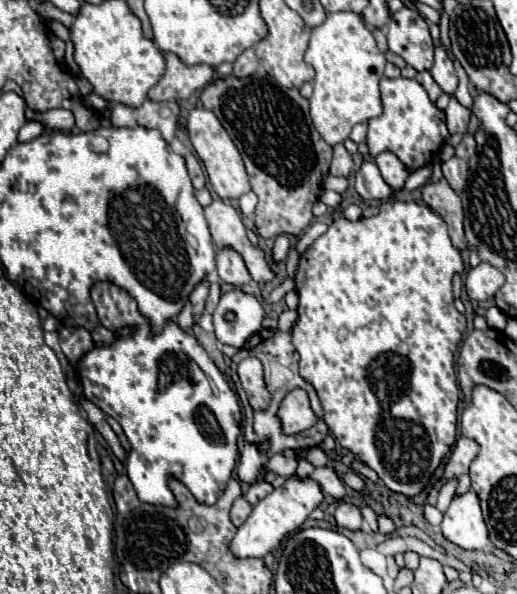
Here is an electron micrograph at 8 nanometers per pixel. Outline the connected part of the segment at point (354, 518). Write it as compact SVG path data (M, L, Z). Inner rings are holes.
M343 502L335 510L335 520L337 520L337 526L341 526L341 528L359 530L361 522L363 522L363 516L361 516L361 512L359 512L357 506Z

